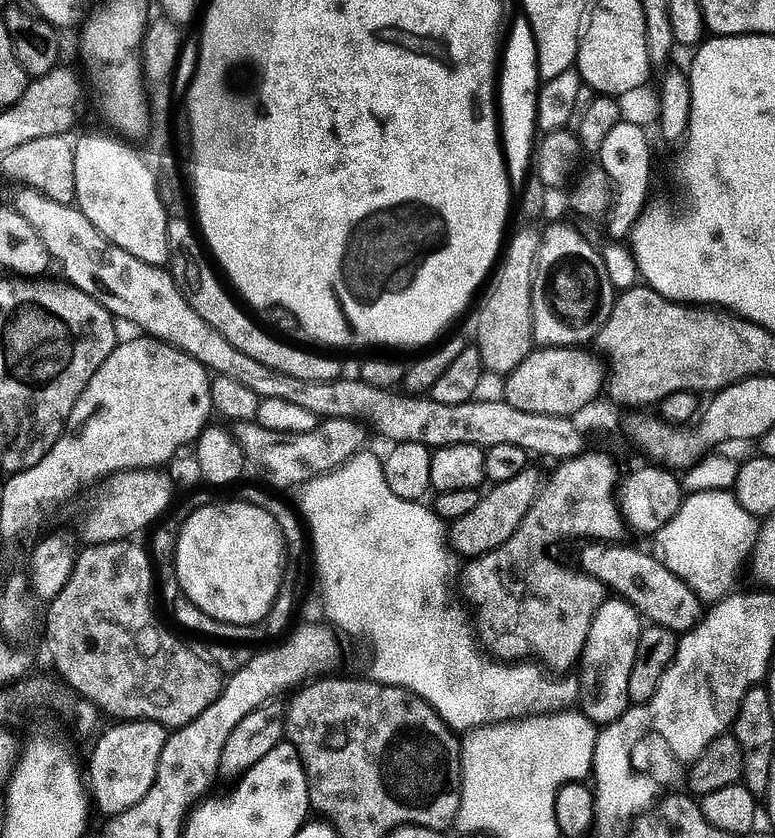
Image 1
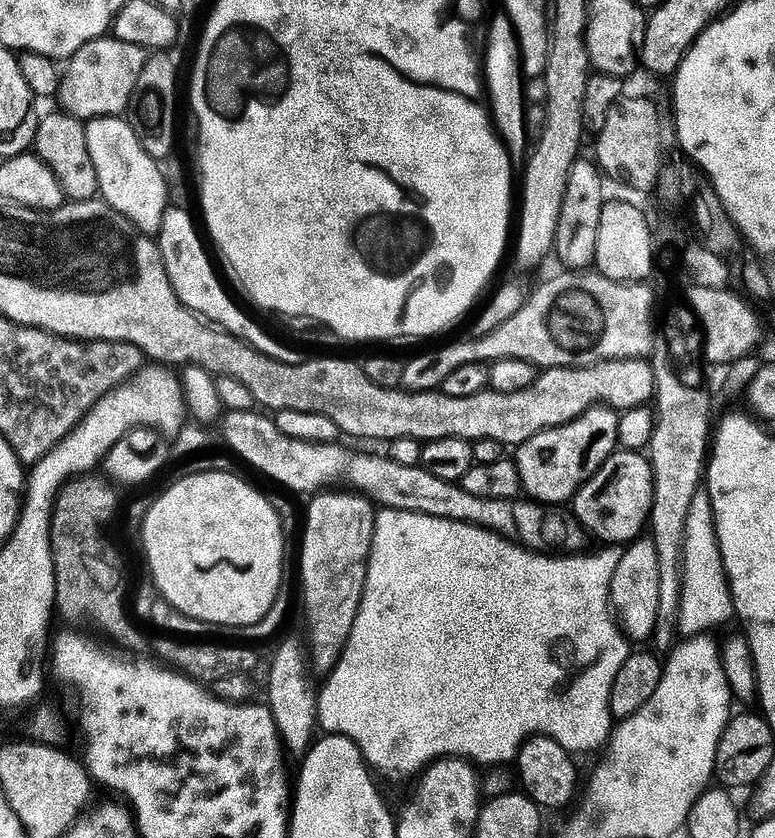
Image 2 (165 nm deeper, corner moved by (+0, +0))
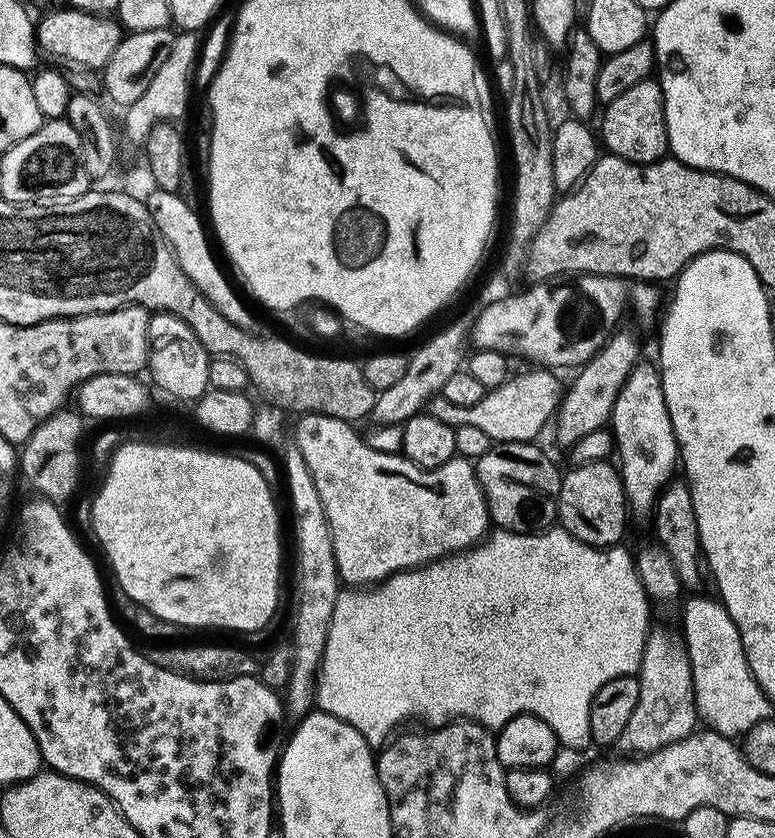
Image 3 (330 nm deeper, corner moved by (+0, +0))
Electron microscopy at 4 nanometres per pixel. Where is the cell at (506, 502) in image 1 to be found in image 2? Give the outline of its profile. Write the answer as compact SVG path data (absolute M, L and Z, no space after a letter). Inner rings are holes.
M597 406L574 418L574 422L523 440L514 453L523 495L545 506L567 505L576 497L577 490L618 451L620 418L616 409Z

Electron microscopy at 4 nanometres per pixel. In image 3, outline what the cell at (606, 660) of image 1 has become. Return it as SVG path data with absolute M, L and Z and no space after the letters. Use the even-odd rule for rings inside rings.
M641 362L632 371L632 377L622 386L610 431L615 436L615 455L618 459L624 492L628 495L628 507L633 513L655 513L656 504L665 488L677 475L680 459L680 443L666 406L666 394L662 386L659 367L655 363Z

